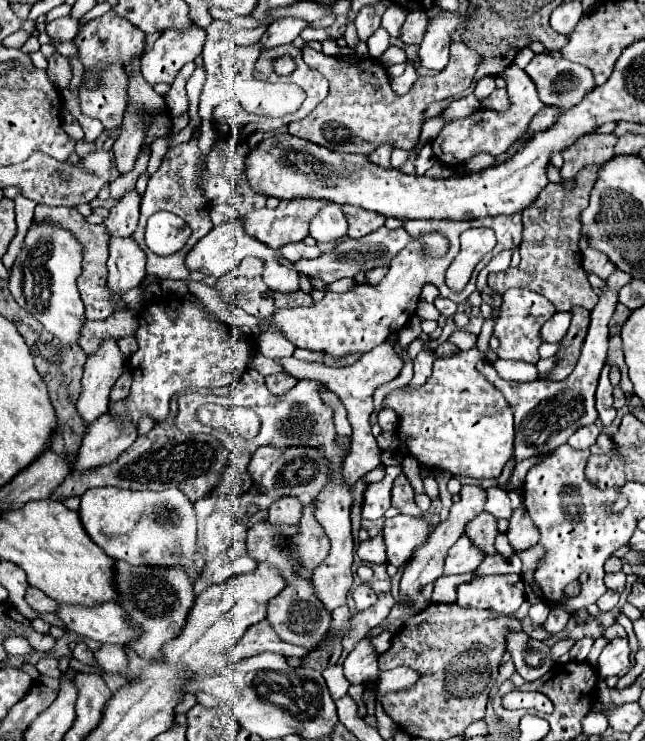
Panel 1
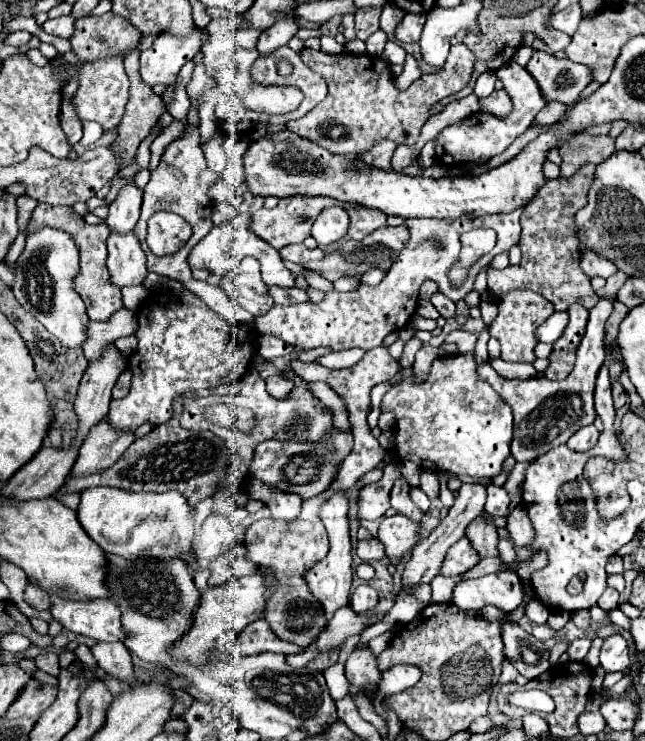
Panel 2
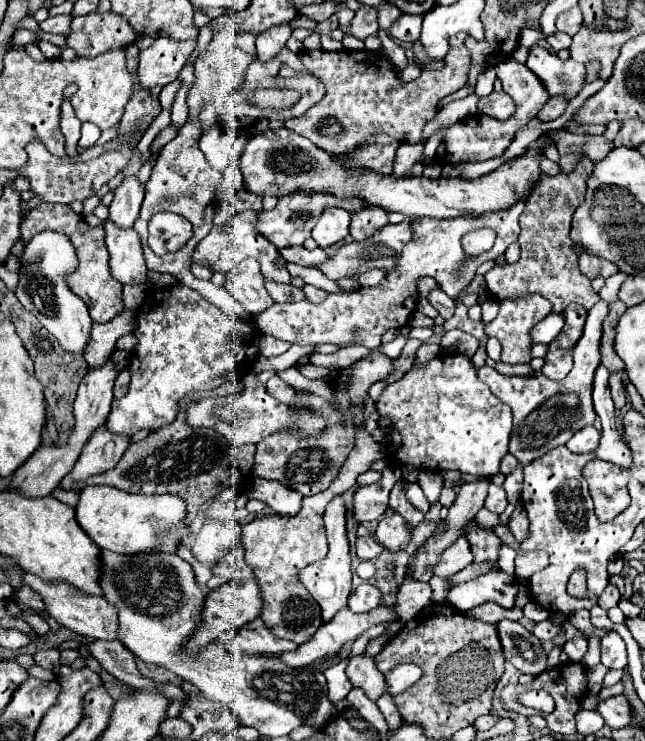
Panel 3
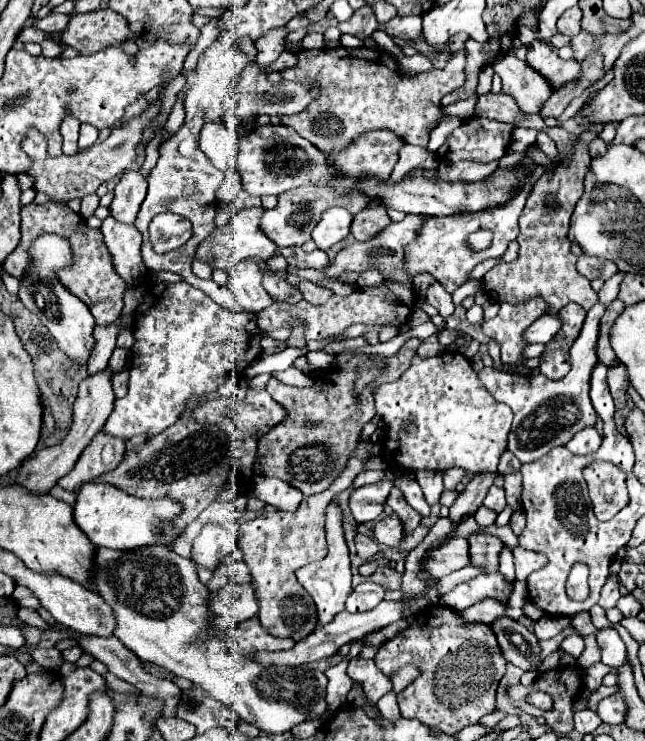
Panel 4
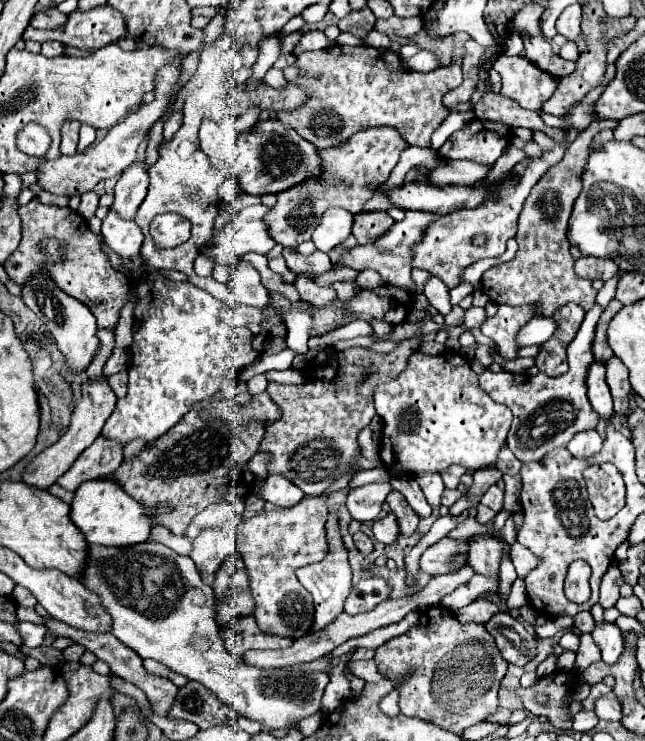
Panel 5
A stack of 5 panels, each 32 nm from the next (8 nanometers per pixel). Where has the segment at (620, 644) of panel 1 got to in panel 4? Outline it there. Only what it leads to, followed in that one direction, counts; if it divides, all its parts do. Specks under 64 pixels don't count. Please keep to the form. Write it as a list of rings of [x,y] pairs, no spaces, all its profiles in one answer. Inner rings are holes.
[[[602,628],[596,634],[598,646],[602,650],[602,662],[610,668],[620,668],[626,662],[626,646],[614,628]]]

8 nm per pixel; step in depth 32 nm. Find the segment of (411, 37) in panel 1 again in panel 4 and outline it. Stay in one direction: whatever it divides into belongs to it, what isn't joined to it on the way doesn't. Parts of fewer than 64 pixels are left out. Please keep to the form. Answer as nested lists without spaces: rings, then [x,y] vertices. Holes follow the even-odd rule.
[[[396,16],[386,26],[380,26],[380,30],[384,30],[392,38],[412,42],[422,32],[422,18],[420,16]]]

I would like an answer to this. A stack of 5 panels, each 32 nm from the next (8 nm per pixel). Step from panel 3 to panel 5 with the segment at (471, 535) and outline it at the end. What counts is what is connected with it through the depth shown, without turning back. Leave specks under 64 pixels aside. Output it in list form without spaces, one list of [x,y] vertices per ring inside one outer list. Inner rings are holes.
[[[474,536],[470,540],[470,550],[468,550],[468,564],[476,568],[478,574],[498,574],[500,558],[502,558],[504,544],[496,540],[494,536]]]

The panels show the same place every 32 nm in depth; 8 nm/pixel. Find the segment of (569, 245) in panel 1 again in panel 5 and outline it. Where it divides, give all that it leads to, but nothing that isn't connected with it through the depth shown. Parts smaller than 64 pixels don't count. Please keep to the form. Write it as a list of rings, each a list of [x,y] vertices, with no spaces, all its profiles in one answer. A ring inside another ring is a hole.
[[[615,120],[593,121],[570,144],[562,162],[558,162],[554,168],[548,168],[548,172],[536,182],[518,220],[516,240],[520,250],[516,258],[490,268],[482,276],[482,290],[492,302],[514,306],[538,302],[542,304],[542,316],[552,316],[558,308],[562,308],[568,302],[576,302],[584,310],[590,310],[596,304],[596,290],[592,288],[592,282],[580,278],[574,272],[576,258],[570,254],[570,242],[566,238],[566,232],[572,206],[582,192],[582,172],[588,162],[590,142],[598,132],[615,129],[617,125],[618,121]]]

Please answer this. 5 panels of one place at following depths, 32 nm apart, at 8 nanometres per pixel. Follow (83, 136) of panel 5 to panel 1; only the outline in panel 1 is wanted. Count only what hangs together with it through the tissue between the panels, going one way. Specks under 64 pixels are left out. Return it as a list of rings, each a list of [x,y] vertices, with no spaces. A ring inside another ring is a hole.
[[[78,112],[78,114],[76,114],[76,120],[80,122],[80,126],[82,126],[82,130],[84,130],[84,138],[86,138],[88,142],[96,140],[96,138],[104,132],[102,122],[96,120],[96,118],[88,118],[88,116],[84,116],[84,114]]]

